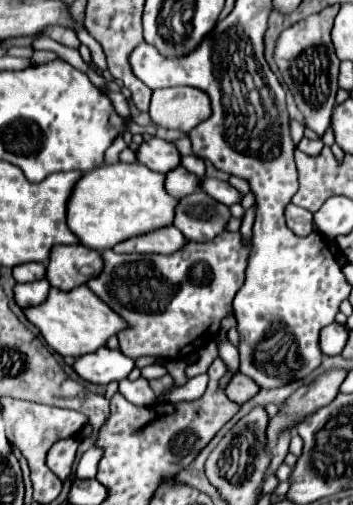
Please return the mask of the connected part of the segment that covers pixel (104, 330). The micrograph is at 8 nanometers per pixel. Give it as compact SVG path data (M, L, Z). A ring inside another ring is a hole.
M87 285L75 287L73 291L67 293L51 289L47 301L43 305L29 307L25 315L33 325L39 327L47 345L63 357L81 357L93 353L99 347L105 347L111 337L129 329L129 323L125 323L121 315L111 311L107 303L97 299L97 295L93 295L93 291L89 291Z

